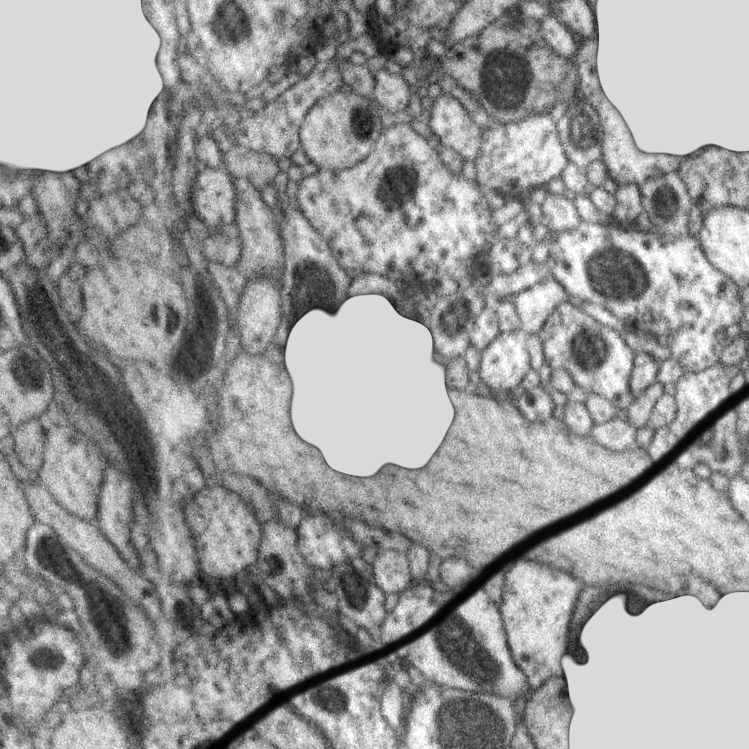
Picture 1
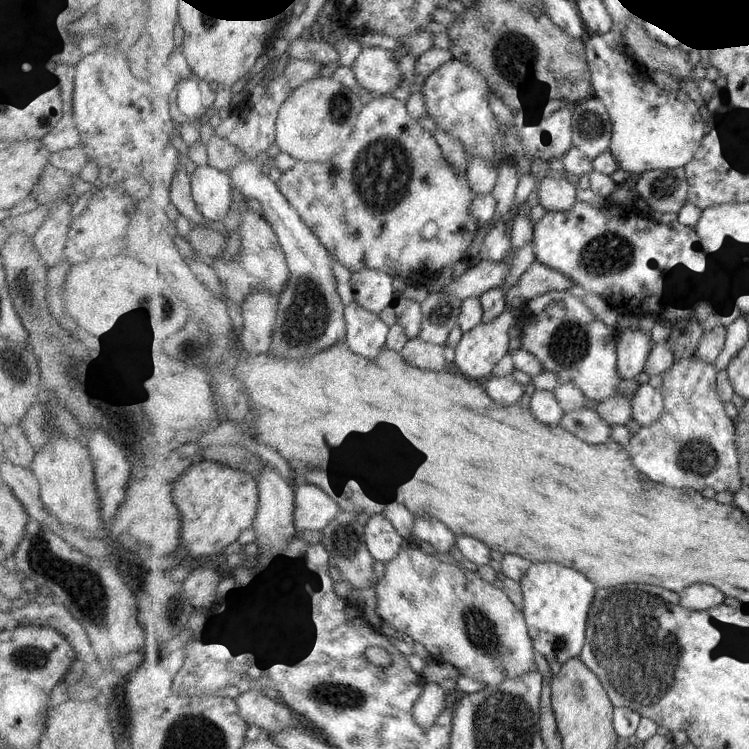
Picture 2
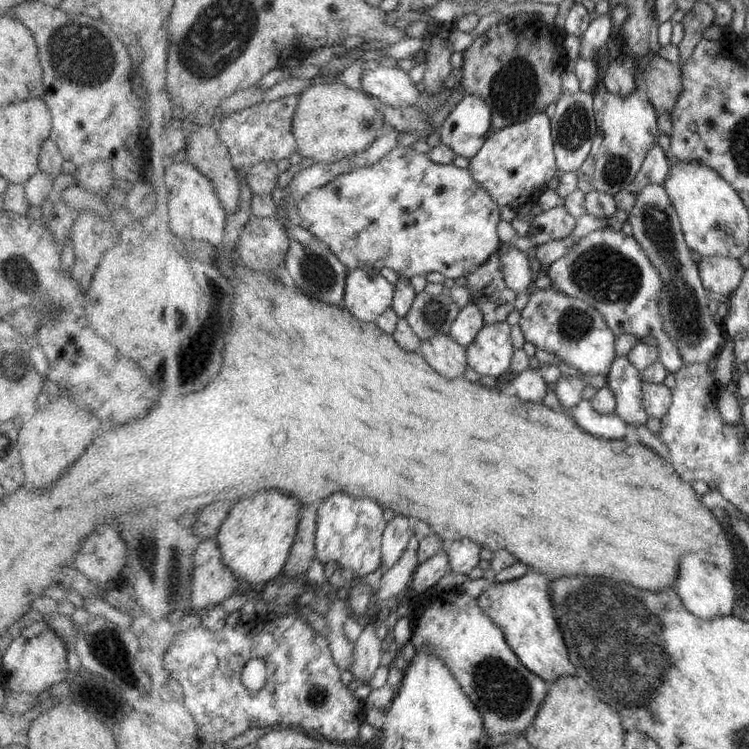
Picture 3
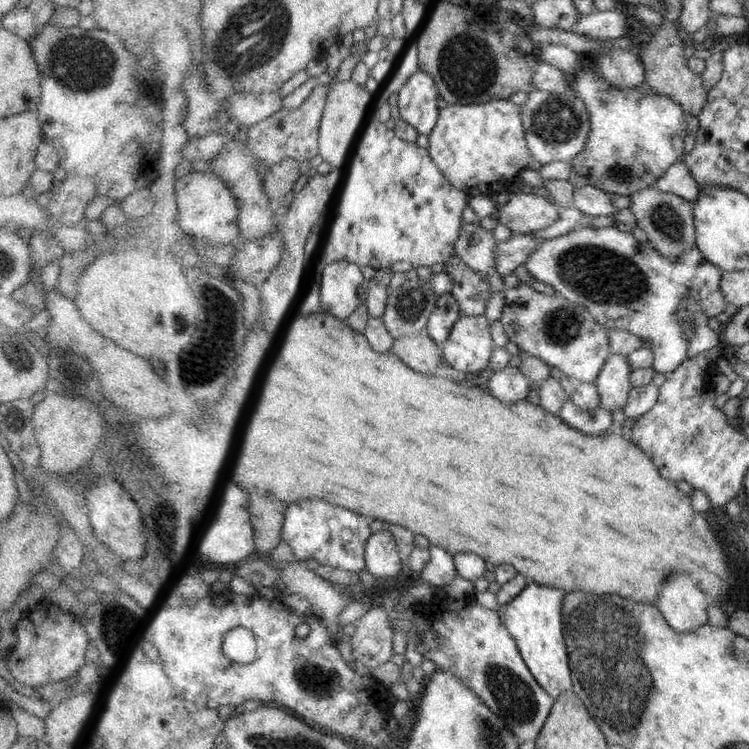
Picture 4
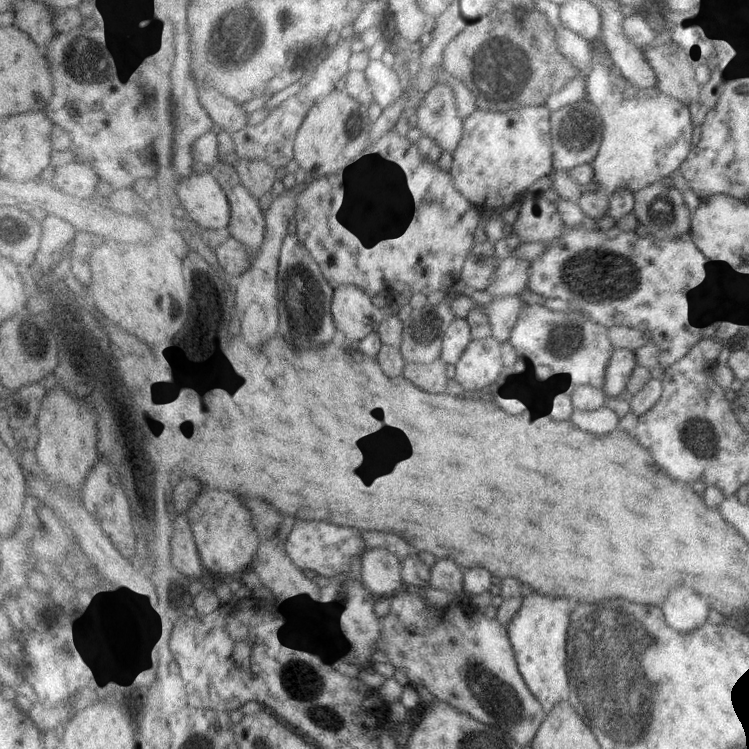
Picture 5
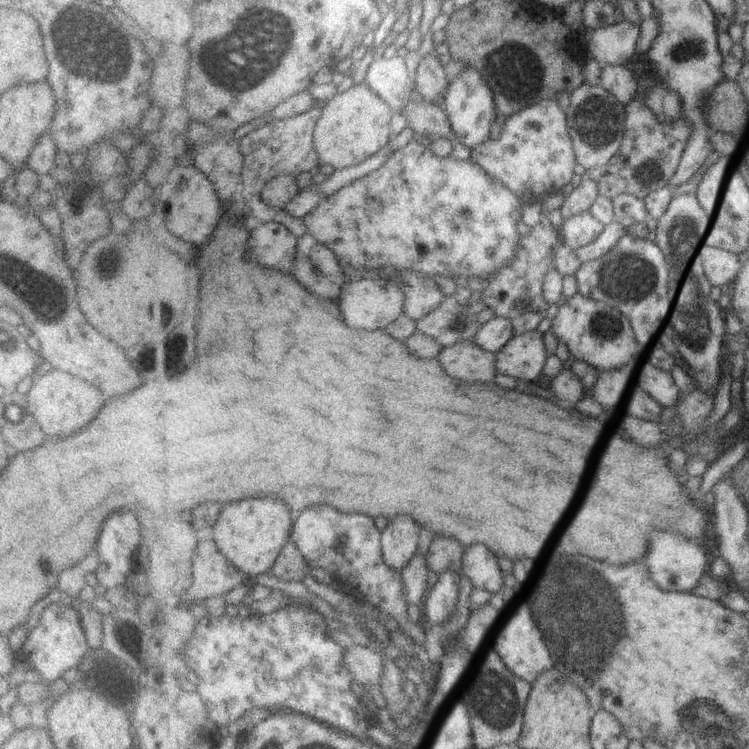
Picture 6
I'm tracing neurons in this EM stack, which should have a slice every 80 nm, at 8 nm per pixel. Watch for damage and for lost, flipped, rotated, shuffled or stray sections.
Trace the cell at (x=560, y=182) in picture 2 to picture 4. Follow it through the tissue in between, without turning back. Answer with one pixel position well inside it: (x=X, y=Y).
(x=529, y=213)

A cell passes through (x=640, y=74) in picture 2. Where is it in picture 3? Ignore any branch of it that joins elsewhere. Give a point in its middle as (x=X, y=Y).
(x=625, y=131)

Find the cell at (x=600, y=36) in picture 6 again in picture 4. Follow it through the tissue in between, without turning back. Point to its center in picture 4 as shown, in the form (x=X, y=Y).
(x=608, y=25)

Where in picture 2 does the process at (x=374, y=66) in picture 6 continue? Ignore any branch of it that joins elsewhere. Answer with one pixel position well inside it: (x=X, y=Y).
(x=375, y=70)

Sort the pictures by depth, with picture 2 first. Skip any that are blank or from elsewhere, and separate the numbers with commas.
2, 1, 5, 4, 3, 6

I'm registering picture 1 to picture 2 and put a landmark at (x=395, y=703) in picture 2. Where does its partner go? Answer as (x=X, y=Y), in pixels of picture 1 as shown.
(x=366, y=701)

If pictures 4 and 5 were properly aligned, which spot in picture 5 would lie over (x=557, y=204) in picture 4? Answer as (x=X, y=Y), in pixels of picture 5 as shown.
(x=566, y=215)

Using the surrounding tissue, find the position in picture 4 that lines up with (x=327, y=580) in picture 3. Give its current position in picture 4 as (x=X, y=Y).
(x=309, y=575)

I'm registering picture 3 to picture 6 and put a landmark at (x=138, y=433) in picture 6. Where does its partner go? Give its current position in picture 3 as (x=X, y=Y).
(x=133, y=453)

